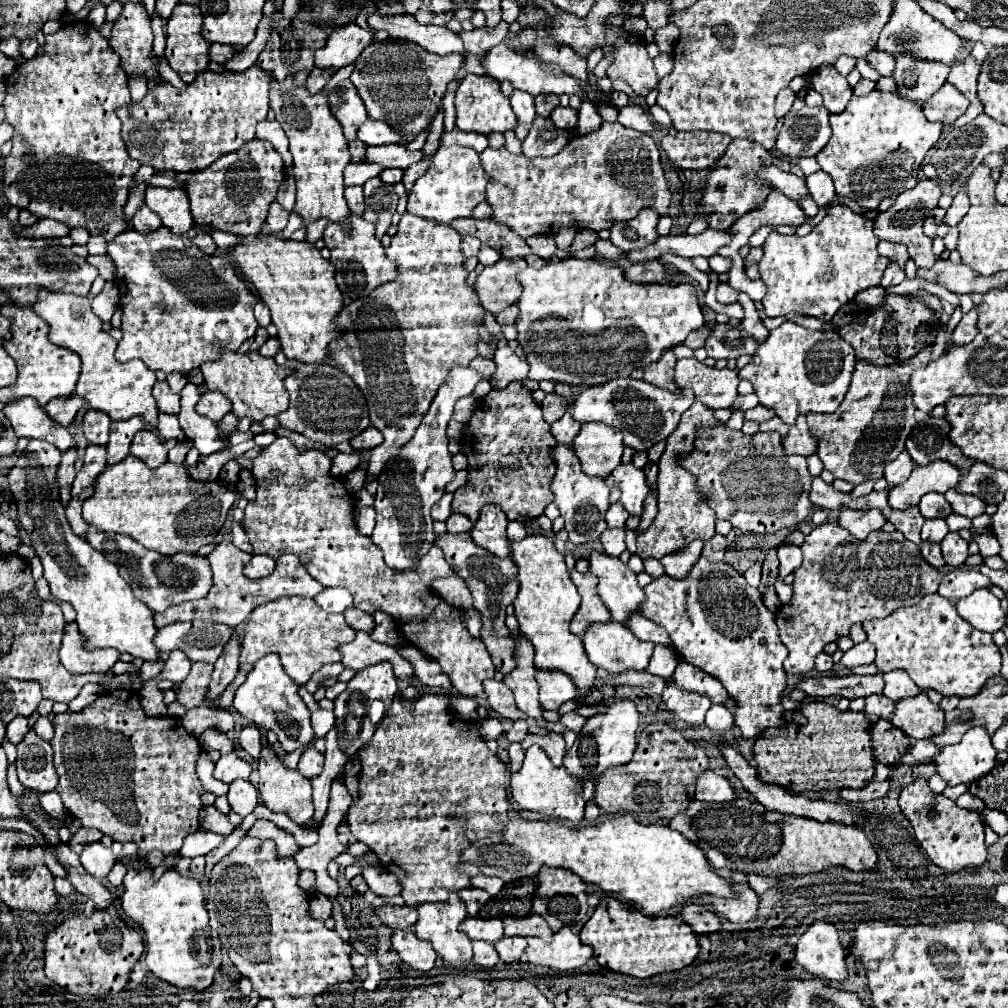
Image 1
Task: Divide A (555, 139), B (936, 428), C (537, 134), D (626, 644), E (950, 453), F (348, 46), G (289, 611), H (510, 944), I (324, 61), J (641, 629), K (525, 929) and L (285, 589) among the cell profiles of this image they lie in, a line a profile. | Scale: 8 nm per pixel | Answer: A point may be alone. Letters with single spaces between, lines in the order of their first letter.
A C
B E
D
F I
G
H
J
K
L

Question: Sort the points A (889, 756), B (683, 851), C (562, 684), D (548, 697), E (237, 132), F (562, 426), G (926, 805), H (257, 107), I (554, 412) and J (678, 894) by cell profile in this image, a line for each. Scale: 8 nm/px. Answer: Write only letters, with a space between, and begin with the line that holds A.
A
B J
C D
E H
F
G
I

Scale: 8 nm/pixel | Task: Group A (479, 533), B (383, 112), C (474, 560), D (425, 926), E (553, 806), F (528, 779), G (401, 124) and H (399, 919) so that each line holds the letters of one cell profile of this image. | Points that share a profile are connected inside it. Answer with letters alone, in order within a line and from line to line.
A
B G
C
D
E F
H

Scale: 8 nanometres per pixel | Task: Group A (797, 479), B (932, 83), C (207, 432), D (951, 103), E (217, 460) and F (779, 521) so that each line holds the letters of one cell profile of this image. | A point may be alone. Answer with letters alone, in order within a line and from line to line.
A F
B
C
D
E

